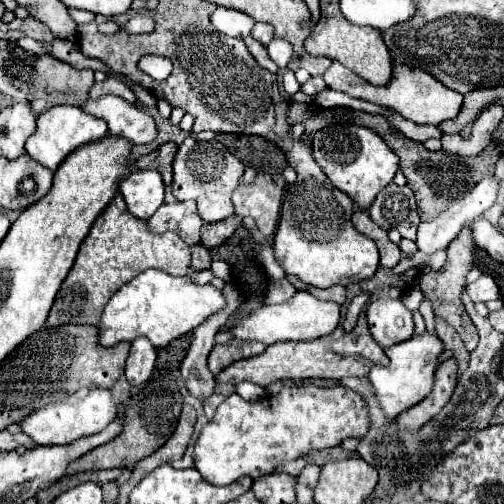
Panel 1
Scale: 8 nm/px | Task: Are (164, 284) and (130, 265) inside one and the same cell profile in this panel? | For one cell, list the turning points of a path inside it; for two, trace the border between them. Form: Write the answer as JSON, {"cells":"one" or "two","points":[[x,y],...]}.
{"cells":"two","points":[[98,325],[109,299],[123,285],[132,281],[143,271],[153,268],[166,271],[169,275],[189,276]]}

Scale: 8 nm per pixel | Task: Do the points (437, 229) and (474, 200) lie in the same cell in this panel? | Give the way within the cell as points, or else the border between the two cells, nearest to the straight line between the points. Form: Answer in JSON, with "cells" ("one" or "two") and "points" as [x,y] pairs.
{"cells":"one","points":[[456,220]]}

